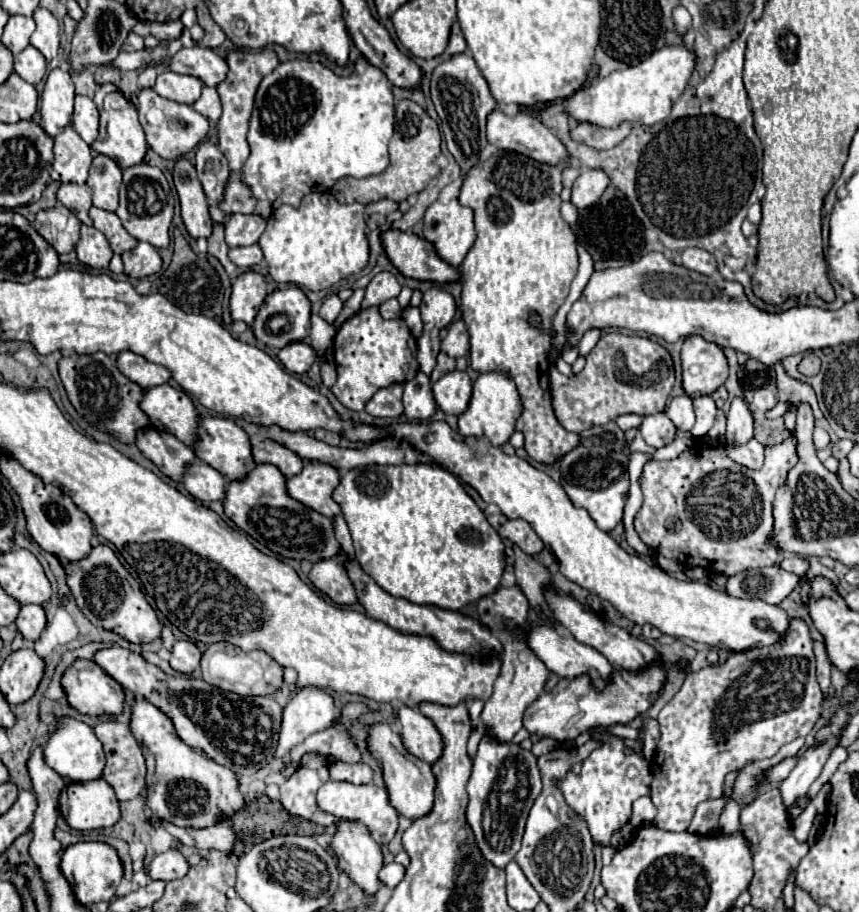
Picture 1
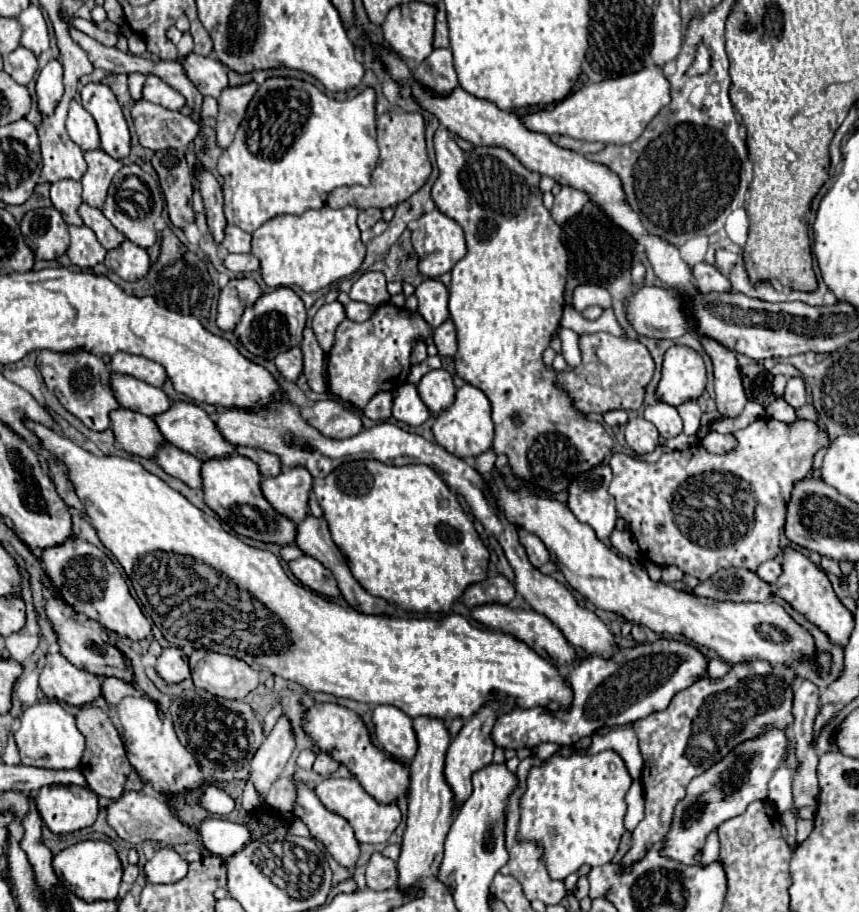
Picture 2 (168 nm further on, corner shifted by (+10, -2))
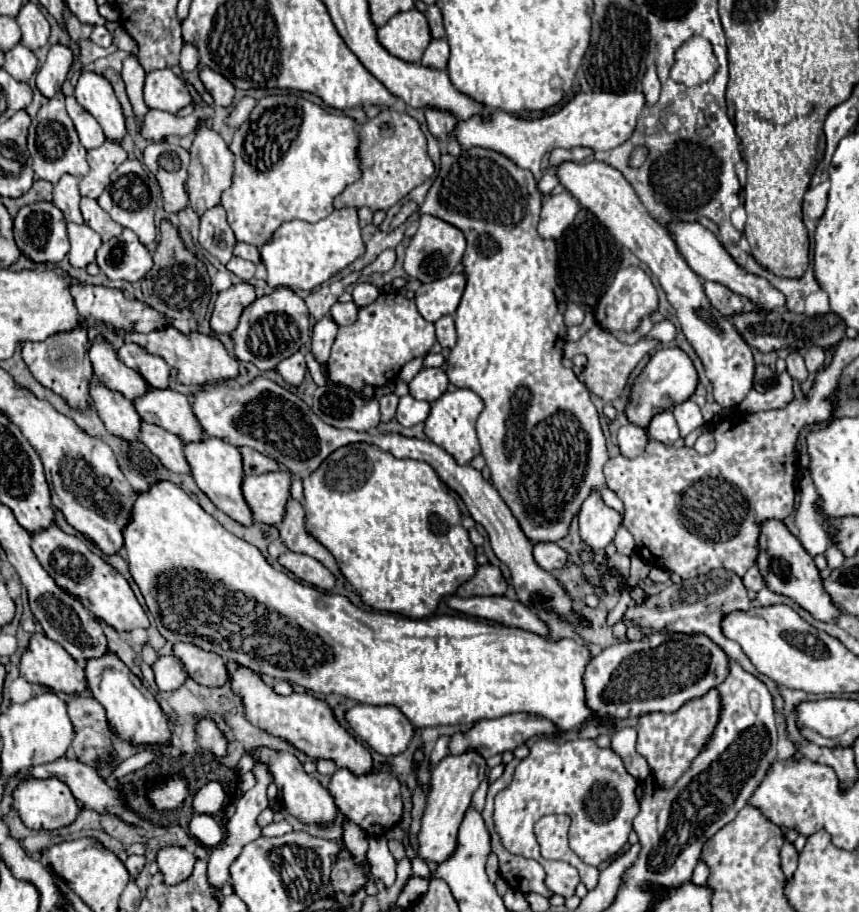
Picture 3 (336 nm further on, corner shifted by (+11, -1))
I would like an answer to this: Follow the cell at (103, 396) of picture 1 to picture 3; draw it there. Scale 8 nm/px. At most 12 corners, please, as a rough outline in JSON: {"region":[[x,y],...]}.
{"region":[[86,331],[24,343],[44,387],[88,411],[94,369]]}

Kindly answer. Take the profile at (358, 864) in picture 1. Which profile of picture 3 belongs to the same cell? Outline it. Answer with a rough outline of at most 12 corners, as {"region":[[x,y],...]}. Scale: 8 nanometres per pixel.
{"region":[[252,749],[270,765],[284,811],[306,825],[334,823],[332,795],[292,753]]}

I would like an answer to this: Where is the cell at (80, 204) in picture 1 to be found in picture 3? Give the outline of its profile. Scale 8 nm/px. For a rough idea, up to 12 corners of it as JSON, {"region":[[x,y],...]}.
{"region":[[64,175],[54,185],[54,205],[66,221],[84,223],[78,209],[78,177]]}

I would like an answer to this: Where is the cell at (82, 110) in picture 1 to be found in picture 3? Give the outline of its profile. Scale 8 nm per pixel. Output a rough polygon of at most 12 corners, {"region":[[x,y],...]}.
{"region":[[74,97],[66,111],[86,149],[106,141],[98,121]]}

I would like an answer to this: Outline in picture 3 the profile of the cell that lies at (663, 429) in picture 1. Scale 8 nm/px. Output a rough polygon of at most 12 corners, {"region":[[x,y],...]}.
{"region":[[626,423],[618,431],[624,457],[638,457],[648,443],[644,427]]}

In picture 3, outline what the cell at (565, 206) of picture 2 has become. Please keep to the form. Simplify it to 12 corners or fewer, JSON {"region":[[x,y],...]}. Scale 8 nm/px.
{"region":[[568,191],[546,199],[538,233],[558,239],[574,221],[578,201]]}

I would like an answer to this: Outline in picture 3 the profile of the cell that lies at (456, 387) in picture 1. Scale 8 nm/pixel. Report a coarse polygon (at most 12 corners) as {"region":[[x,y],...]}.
{"region":[[420,369],[408,383],[410,395],[436,401],[446,393],[442,369]]}

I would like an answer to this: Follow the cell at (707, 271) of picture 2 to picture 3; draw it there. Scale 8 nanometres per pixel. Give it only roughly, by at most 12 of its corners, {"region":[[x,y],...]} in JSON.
{"region":[[704,281],[704,293],[722,315],[742,311],[740,297]]}

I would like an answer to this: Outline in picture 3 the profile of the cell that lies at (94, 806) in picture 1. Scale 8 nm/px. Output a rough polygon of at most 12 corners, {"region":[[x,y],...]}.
{"region":[[24,779],[14,807],[30,829],[60,829],[80,805],[58,779]]}

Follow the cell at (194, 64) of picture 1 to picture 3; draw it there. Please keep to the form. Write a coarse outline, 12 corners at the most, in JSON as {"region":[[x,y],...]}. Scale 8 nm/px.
{"region":[[200,69],[216,105],[230,105],[234,85],[218,71]]}

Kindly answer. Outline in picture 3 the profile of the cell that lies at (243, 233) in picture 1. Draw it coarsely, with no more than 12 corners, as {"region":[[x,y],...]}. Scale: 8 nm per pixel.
{"region":[[236,243],[234,255],[260,263],[258,247]]}

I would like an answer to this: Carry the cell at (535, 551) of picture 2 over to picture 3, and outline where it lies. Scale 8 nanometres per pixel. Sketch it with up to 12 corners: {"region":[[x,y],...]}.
{"region":[[534,543],[544,571],[562,569],[568,555],[556,543]]}

